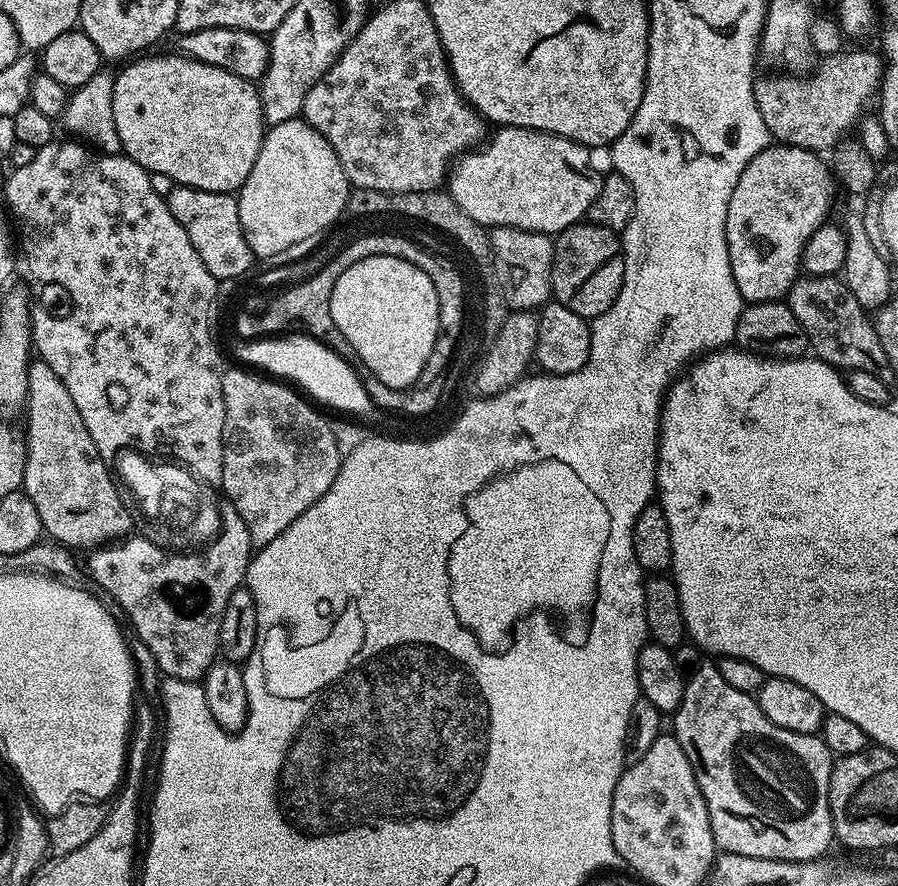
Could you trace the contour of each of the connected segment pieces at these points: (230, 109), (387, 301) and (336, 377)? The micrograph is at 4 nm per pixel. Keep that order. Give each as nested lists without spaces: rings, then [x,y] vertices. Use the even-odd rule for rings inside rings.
[[[175,54],[176,56],[164,56],[161,60],[140,60],[137,64],[132,64],[129,68],[124,68],[114,76],[114,126],[118,126],[118,138],[123,155],[128,156],[138,166],[142,166],[150,174],[157,177],[169,176],[176,180],[177,185],[185,188],[197,188],[207,192],[227,192],[235,193],[246,182],[250,170],[254,170],[254,162],[260,153],[260,147],[264,141],[266,123],[264,119],[263,106],[260,104],[260,93],[257,85],[250,80],[244,80],[238,74],[230,74],[218,66],[210,66],[206,62],[191,60],[189,56]]]
[[[371,256],[362,262],[354,262],[354,266],[350,266],[350,270],[346,270],[346,274],[342,274],[342,278],[338,278],[338,282],[334,282],[333,296],[330,298],[330,314],[334,326],[338,326],[338,330],[342,330],[342,334],[346,334],[346,342],[350,342],[350,346],[354,346],[354,350],[358,350],[358,358],[362,358],[362,362],[390,388],[409,389],[412,387],[419,375],[422,374],[431,351],[435,349],[436,336],[439,334],[438,297],[433,283],[418,266],[393,256]]]
[[[296,332],[259,339],[239,339],[236,344],[234,354],[241,365],[263,370],[282,380],[284,380],[284,372],[292,372],[292,377],[287,381],[304,391],[311,399],[320,400],[321,402],[318,402],[321,405],[326,404],[354,416],[368,416],[372,412],[375,413],[375,404],[366,392],[356,370],[320,340]],[[288,352],[292,352],[292,360],[288,360]]]

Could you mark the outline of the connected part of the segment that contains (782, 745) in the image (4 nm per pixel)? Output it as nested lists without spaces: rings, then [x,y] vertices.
[[[701,662],[691,669],[690,675],[684,681],[684,693],[682,702],[674,714],[676,729],[674,735],[676,741],[686,750],[686,758],[690,758],[690,766],[694,770],[694,778],[702,790],[702,798],[706,802],[706,810],[710,818],[710,826],[714,834],[714,842],[720,852],[730,854],[742,854],[746,858],[762,858],[763,860],[815,860],[821,859],[820,855],[834,844],[832,831],[832,815],[830,814],[830,802],[828,791],[830,790],[830,774],[834,757],[832,751],[827,748],[816,734],[798,734],[794,730],[782,730],[782,726],[774,726],[766,714],[762,714],[760,701],[755,695],[747,696],[740,688],[735,688],[718,669],[712,664]]]

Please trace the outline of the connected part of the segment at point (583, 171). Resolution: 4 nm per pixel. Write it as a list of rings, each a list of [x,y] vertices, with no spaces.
[[[500,126],[495,131],[487,137],[488,144],[465,151],[451,165],[446,191],[459,208],[489,229],[521,228],[559,234],[571,224],[581,223],[594,198],[598,198],[602,179],[601,173],[592,169],[593,153],[565,136],[533,128]]]

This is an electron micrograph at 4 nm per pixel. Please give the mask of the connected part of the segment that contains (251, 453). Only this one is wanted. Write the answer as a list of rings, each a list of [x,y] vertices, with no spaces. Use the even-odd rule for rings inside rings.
[[[244,366],[225,367],[222,378],[222,398],[226,418],[224,419],[224,457],[222,458],[222,478],[219,487],[224,488],[227,503],[232,504],[246,522],[253,545],[272,544],[290,522],[294,522],[303,512],[319,504],[328,495],[334,478],[338,478],[342,451],[336,441],[332,424],[319,412],[319,407],[311,408],[309,401],[295,387],[257,374]]]

